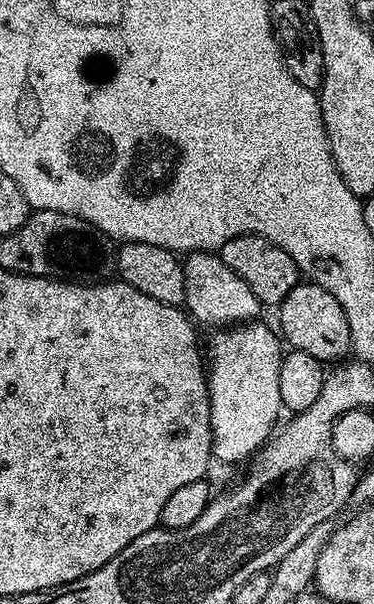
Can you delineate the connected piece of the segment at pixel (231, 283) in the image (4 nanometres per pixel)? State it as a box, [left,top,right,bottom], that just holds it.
[184,250,262,328]

